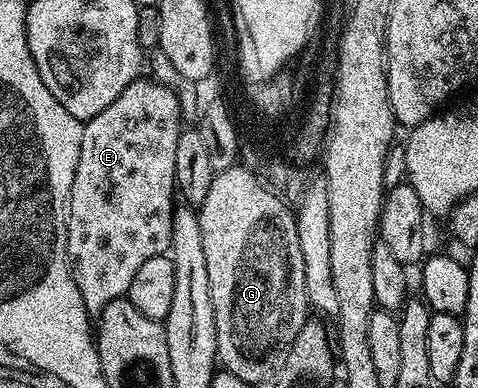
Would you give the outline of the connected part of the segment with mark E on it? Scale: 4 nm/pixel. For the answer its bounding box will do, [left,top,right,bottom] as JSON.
[68,77,182,316]

